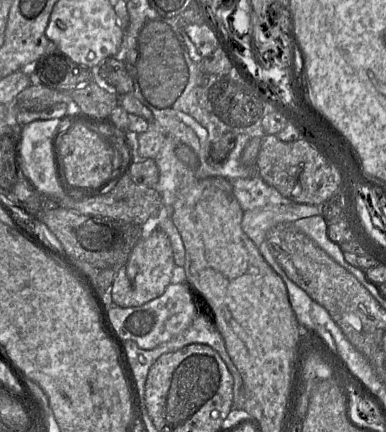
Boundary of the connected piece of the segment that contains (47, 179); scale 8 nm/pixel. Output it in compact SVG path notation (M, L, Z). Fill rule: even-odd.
M63 119L35 120L21 128L20 157L21 169L33 187L49 199L65 197L64 185L56 161L55 140Z

